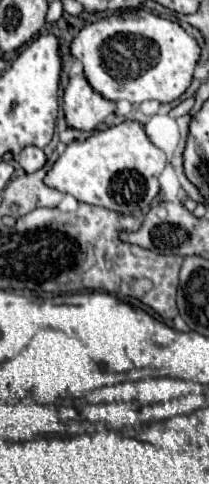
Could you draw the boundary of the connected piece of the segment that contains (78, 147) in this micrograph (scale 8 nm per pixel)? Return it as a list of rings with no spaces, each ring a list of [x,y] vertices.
[[[125,120],[107,130],[93,132],[85,140],[69,142],[43,182],[49,188],[75,196],[79,202],[105,206],[121,214],[139,214],[145,212],[157,196],[157,178],[165,164],[167,158],[163,150],[151,144],[143,126],[135,120]]]

